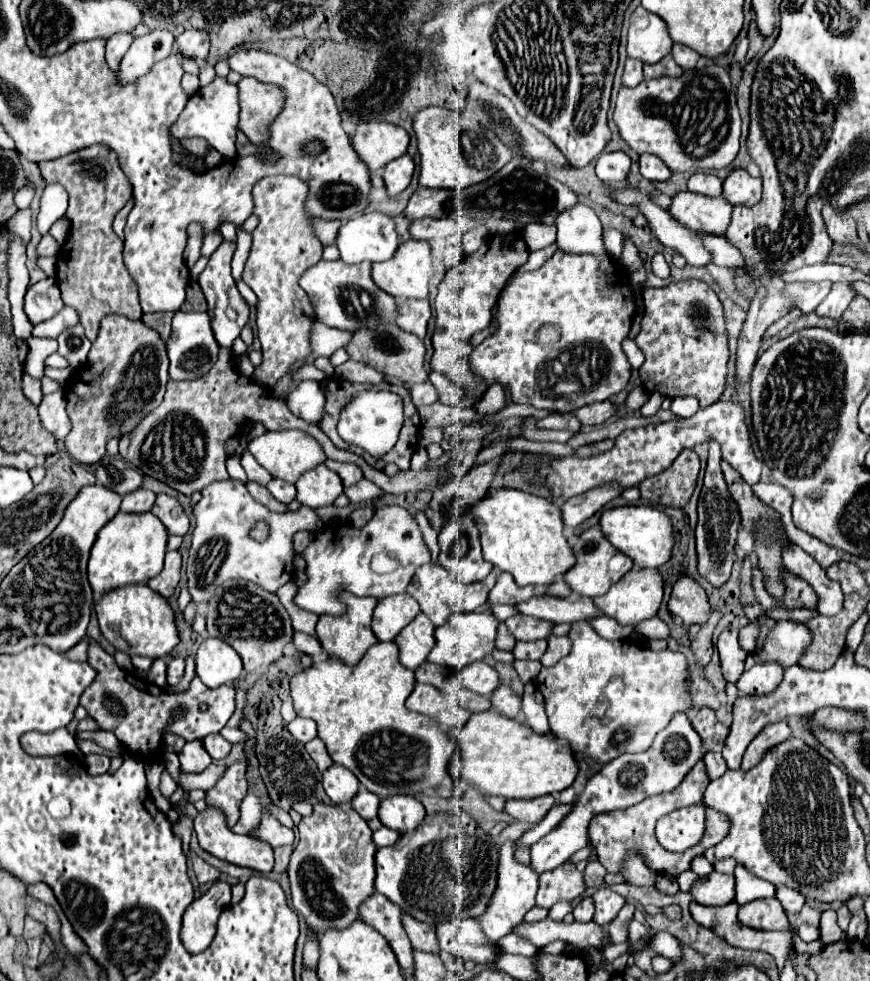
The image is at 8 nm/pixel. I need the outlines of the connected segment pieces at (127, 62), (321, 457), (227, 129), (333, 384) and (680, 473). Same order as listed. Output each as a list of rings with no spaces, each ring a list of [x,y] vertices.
[[[152,31],[148,35],[136,37],[120,63],[118,77],[122,81],[136,81],[136,77],[148,73],[156,61],[168,57],[172,53],[172,45],[174,35],[170,31]]]
[[[266,431],[264,435],[260,435],[248,443],[248,451],[256,457],[256,461],[264,469],[268,469],[272,473],[272,477],[284,479],[288,483],[296,483],[302,473],[306,473],[326,461],[326,455],[324,455],[320,443],[302,431]]]
[[[214,77],[212,83],[204,85],[194,93],[184,111],[178,115],[178,119],[170,127],[170,139],[176,143],[182,143],[182,139],[188,137],[204,137],[224,158],[230,161],[237,156],[236,134],[238,131],[240,105],[238,105],[238,87],[234,83],[228,83],[226,77]]]
[[[330,377],[322,381],[322,389],[326,393],[326,407],[324,407],[324,417],[320,421],[320,429],[330,437],[330,441],[338,447],[338,449],[346,449],[346,451],[354,451],[348,443],[344,443],[338,433],[336,433],[336,423],[340,419],[340,411],[344,409],[344,405],[350,403],[350,399],[356,393],[356,385],[342,379],[342,377]]]
[[[686,449],[684,453],[680,453],[680,457],[676,457],[676,461],[668,469],[664,469],[656,477],[648,477],[646,481],[640,483],[642,499],[646,503],[660,503],[660,505],[668,505],[668,507],[684,507],[688,503],[694,487],[696,487],[698,471],[700,471],[700,461],[698,461],[696,453],[692,449]]]

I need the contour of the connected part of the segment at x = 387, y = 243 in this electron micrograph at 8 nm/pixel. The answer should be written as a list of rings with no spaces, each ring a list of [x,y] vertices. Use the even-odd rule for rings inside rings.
[[[362,213],[340,227],[336,245],[348,265],[362,261],[386,261],[400,247],[394,219],[382,213]]]

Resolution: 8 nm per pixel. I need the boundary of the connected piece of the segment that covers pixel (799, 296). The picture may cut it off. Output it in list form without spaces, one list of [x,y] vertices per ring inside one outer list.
[[[804,281],[804,283],[786,283],[784,289],[768,289],[764,285],[760,285],[756,289],[756,295],[752,299],[750,311],[748,311],[748,319],[744,323],[744,329],[740,333],[738,339],[738,355],[736,355],[736,381],[744,381],[750,379],[754,363],[758,359],[758,351],[762,347],[762,339],[766,329],[776,323],[780,317],[784,317],[788,311],[792,309],[800,309],[802,313],[812,313],[816,311],[816,307],[826,299],[826,295],[830,293],[830,281],[820,281],[820,283],[812,283],[812,281]]]

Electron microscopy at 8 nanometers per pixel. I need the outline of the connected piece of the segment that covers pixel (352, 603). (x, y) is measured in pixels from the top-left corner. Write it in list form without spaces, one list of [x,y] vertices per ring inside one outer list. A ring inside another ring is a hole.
[[[342,593],[340,599],[348,605],[346,613],[342,617],[330,617],[330,615],[322,615],[318,625],[316,625],[316,637],[322,645],[322,649],[328,653],[328,657],[332,659],[340,659],[346,665],[356,665],[362,655],[378,643],[376,635],[370,629],[370,619],[372,619],[372,611],[376,607],[376,599],[372,597],[352,597],[350,593]]]

